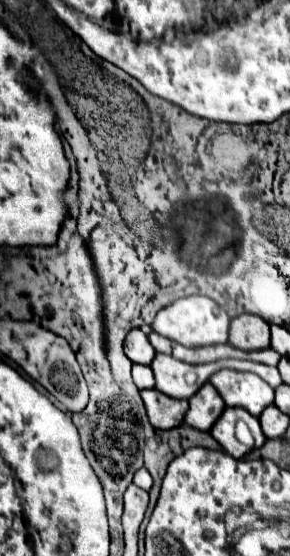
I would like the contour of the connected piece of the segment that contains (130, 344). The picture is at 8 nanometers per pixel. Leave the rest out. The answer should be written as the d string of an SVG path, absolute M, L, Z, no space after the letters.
M132 329L128 333L128 337L124 341L124 351L134 363L140 363L140 365L150 365L156 355L148 337L140 329Z

